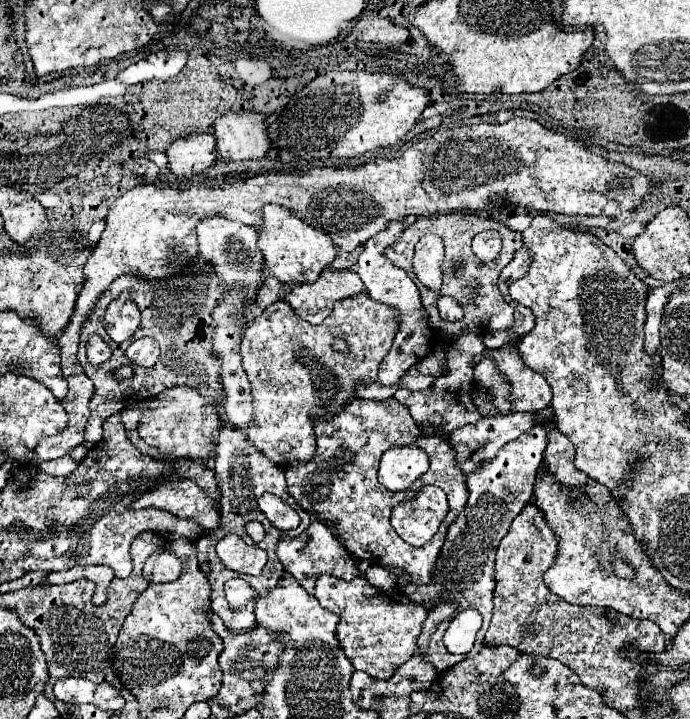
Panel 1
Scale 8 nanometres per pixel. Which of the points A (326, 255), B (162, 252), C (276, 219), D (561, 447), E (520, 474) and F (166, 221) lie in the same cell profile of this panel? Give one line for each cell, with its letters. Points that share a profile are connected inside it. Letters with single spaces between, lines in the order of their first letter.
A C
B F
D
E

